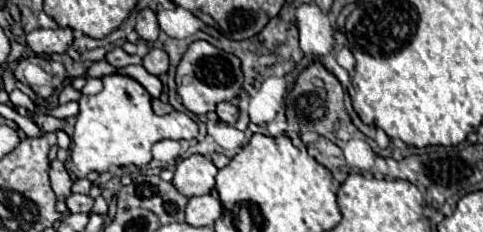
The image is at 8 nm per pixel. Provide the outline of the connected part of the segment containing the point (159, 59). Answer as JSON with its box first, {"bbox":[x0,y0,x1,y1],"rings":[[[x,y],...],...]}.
{"bbox":[141,49,169,75],"rings":[[[149,49],[149,53],[143,57],[143,63],[141,63],[149,73],[153,75],[163,75],[169,67],[169,59],[167,59],[167,53],[163,49]]]}

